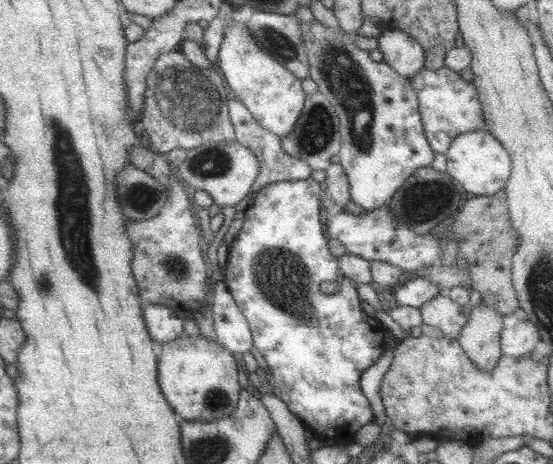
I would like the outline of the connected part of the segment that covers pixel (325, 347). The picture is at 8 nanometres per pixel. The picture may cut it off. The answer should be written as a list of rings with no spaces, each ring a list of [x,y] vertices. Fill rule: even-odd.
[[[308,177],[304,180],[297,181],[276,181],[264,187],[255,197],[254,203],[246,210],[245,220],[242,231],[238,234],[234,244],[230,246],[230,258],[226,265],[225,275],[232,295],[235,297],[237,304],[240,306],[243,315],[247,318],[255,347],[262,353],[267,362],[266,379],[271,387],[271,392],[281,399],[286,407],[298,418],[306,423],[310,434],[317,438],[326,437],[332,444],[345,443],[353,439],[355,432],[363,425],[373,422],[373,413],[370,404],[359,386],[361,373],[372,365],[382,355],[385,350],[385,327],[372,317],[368,317],[360,308],[361,300],[356,294],[356,288],[352,286],[351,279],[348,279],[338,268],[338,261],[332,257],[324,245],[324,229],[320,223],[320,185]],[[324,281],[338,284],[338,289],[332,294],[324,294],[318,289],[318,285]]]

